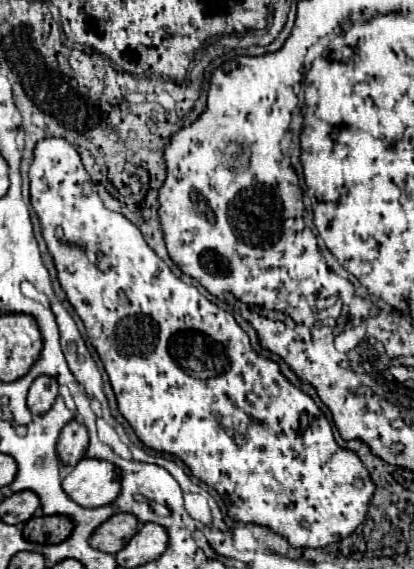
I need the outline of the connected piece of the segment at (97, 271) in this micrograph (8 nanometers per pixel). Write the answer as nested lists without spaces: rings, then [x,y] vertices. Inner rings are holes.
[[[54,136],[40,140],[36,144],[36,148],[34,148],[34,158],[32,158],[28,174],[30,174],[30,200],[32,200],[32,206],[34,206],[36,214],[38,214],[38,218],[40,218],[42,236],[46,240],[48,252],[54,258],[54,264],[56,264],[56,270],[58,270],[58,280],[60,280],[60,284],[62,284],[70,304],[74,306],[74,310],[82,318],[92,346],[96,348],[98,356],[102,358],[102,364],[104,364],[104,368],[108,372],[110,384],[112,384],[116,400],[118,400],[120,414],[128,420],[128,424],[134,428],[138,438],[152,450],[168,452],[168,454],[178,456],[192,470],[192,474],[198,480],[206,482],[208,486],[218,490],[218,494],[222,498],[226,498],[228,514],[234,520],[238,520],[238,522],[254,522],[254,524],[268,526],[274,532],[278,532],[280,536],[284,536],[296,548],[324,548],[324,546],[328,546],[332,542],[338,542],[340,538],[350,536],[366,518],[368,502],[370,502],[370,498],[374,494],[374,484],[372,484],[372,480],[368,476],[368,470],[362,466],[360,458],[354,452],[344,450],[344,448],[340,448],[336,444],[336,440],[332,436],[332,426],[326,420],[326,416],[322,414],[322,410],[314,404],[314,400],[308,394],[304,394],[302,390],[298,390],[296,386],[292,386],[280,374],[278,364],[258,356],[252,350],[246,332],[238,326],[238,322],[234,320],[234,316],[230,312],[218,308],[208,298],[204,298],[194,286],[188,286],[180,278],[176,278],[172,274],[172,270],[166,266],[166,262],[160,260],[154,254],[154,250],[150,250],[150,246],[144,242],[142,232],[138,230],[136,224],[132,224],[120,212],[112,212],[112,210],[108,210],[102,204],[102,200],[100,200],[98,192],[96,192],[96,186],[90,180],[90,174],[82,166],[80,156],[78,156],[76,148],[70,142],[66,142],[64,138],[54,138]],[[240,410],[244,410],[252,418],[252,422],[258,424],[258,432],[256,430],[238,432],[238,426],[236,426],[238,414],[236,412],[240,412]],[[230,430],[235,430],[242,438],[230,436]]]

